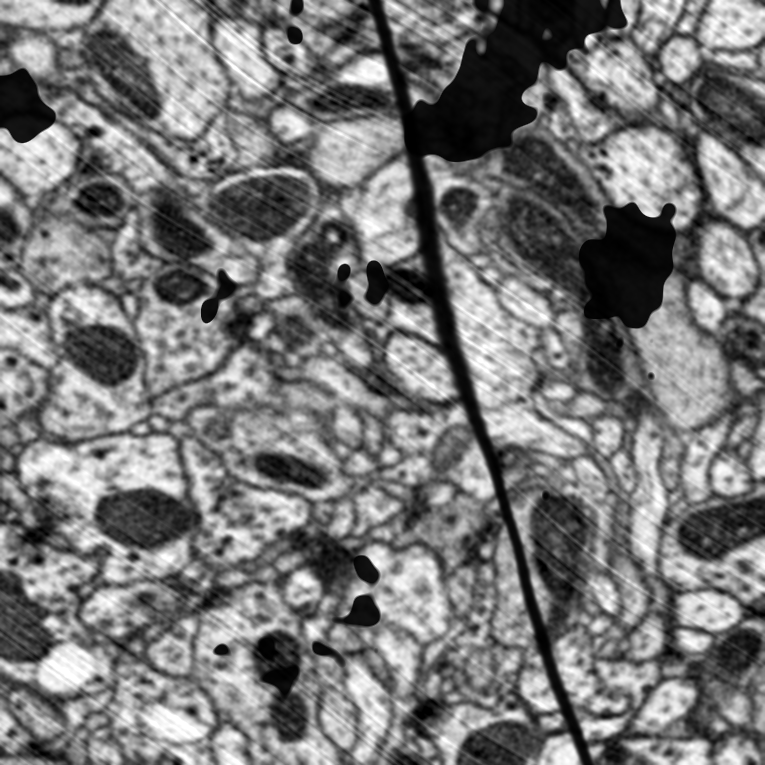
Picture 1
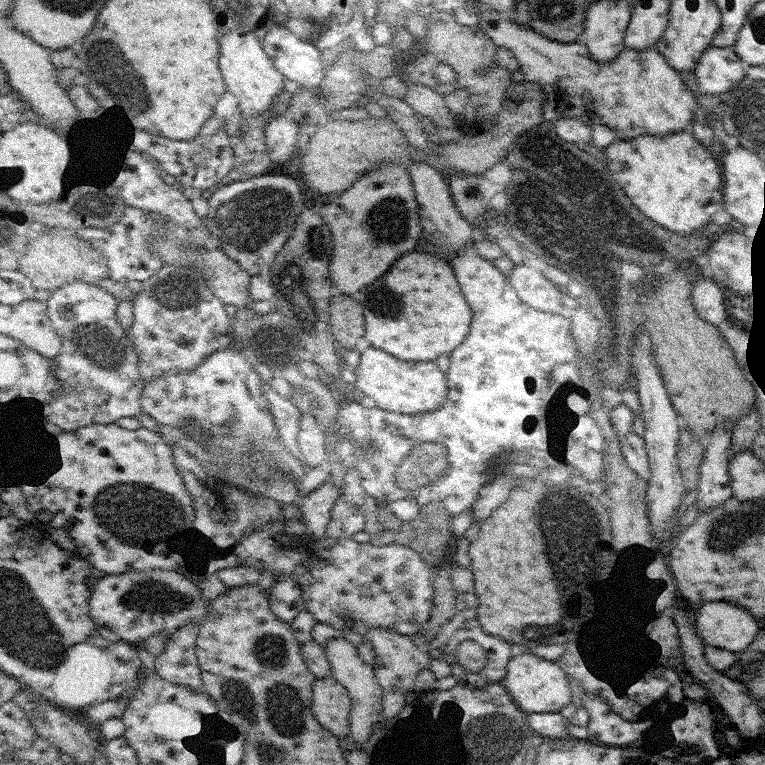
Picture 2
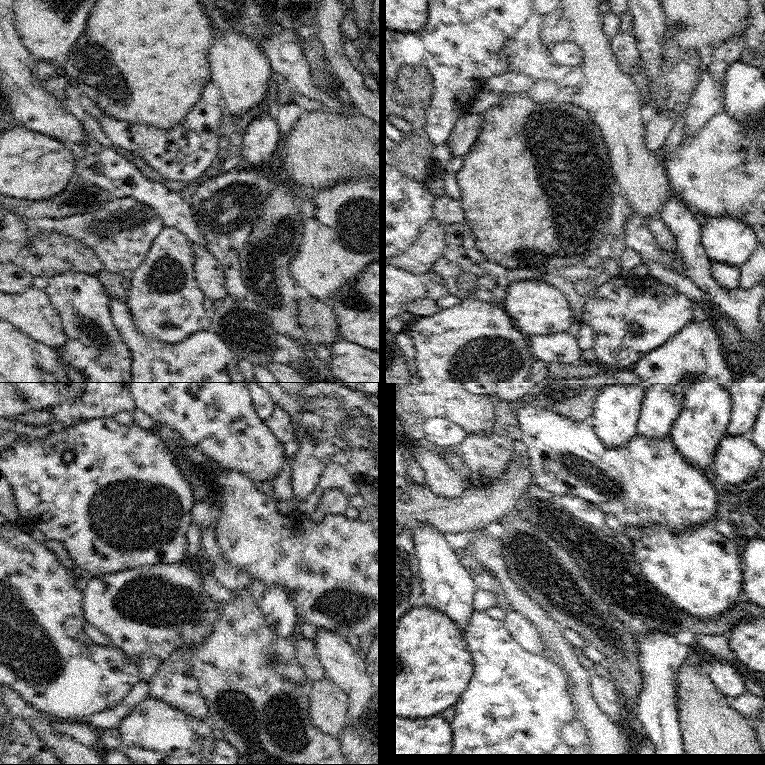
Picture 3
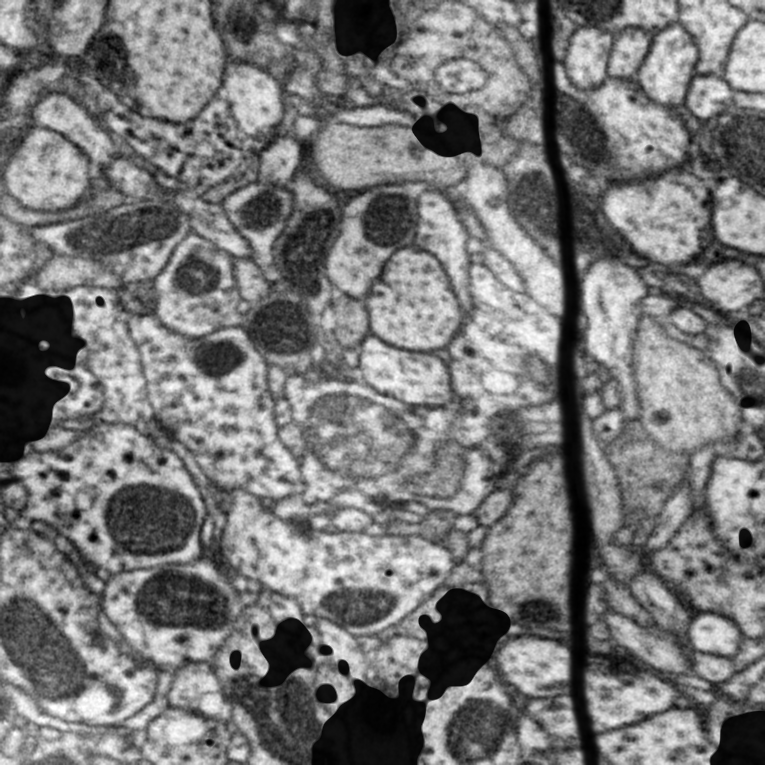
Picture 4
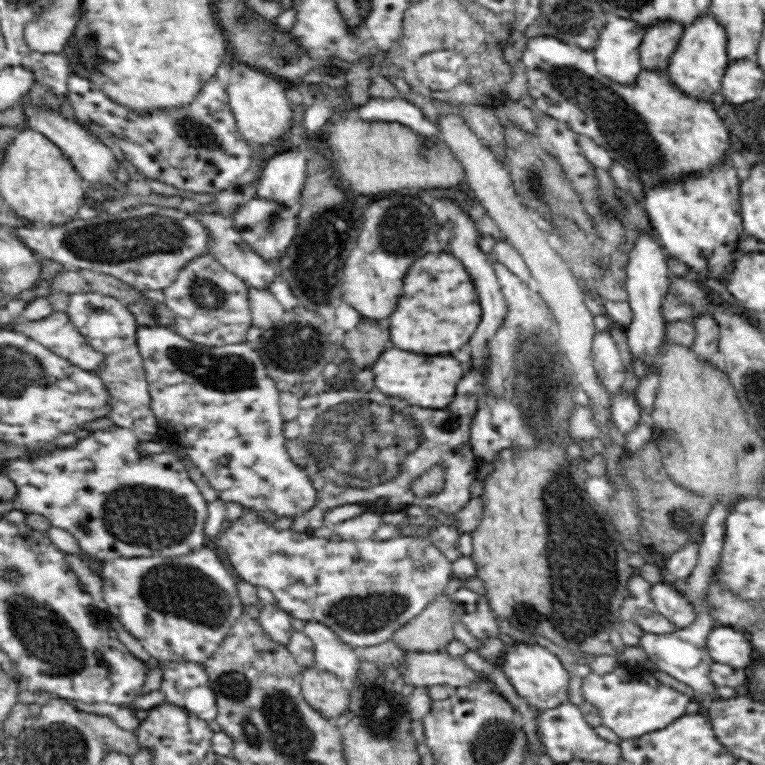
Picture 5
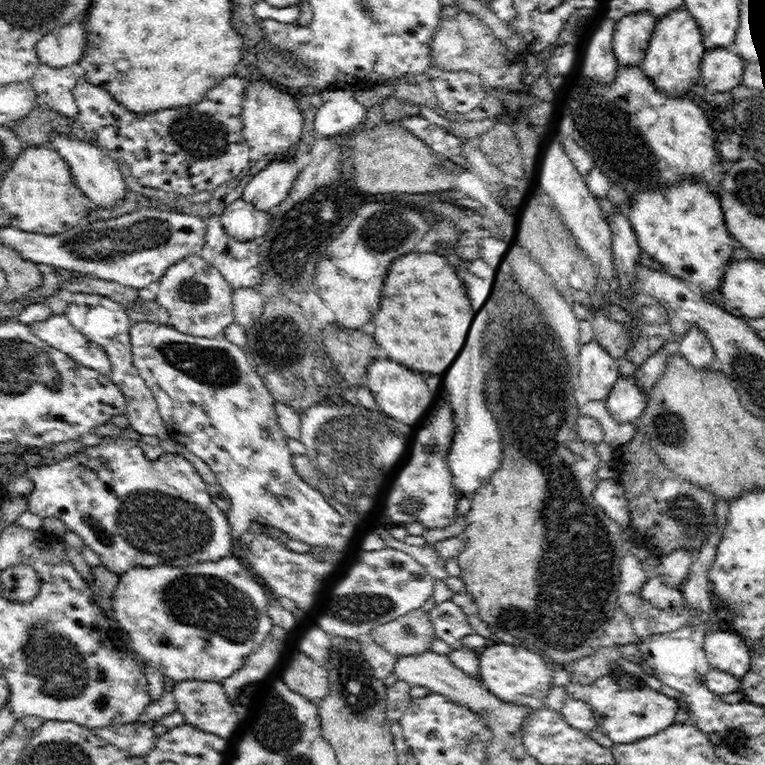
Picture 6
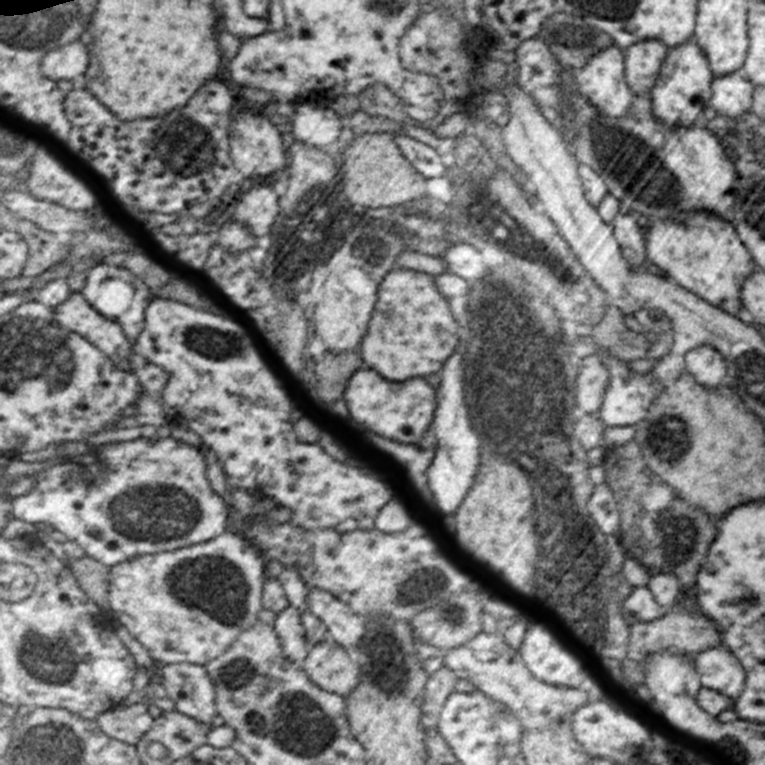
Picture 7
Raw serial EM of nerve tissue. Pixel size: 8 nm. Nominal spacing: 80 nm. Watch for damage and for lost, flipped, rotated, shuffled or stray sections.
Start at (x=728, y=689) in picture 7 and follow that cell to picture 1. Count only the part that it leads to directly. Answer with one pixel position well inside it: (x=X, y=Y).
(x=707, y=609)

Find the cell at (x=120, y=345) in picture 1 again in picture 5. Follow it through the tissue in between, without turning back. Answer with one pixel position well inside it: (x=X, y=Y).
(x=106, y=322)

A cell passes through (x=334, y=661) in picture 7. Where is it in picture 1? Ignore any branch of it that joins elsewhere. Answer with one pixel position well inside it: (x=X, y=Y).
(x=337, y=715)

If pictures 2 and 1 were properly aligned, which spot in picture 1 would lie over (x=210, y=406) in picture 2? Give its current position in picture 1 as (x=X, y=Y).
(x=231, y=400)

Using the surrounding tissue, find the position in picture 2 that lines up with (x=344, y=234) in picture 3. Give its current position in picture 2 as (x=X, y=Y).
(x=373, y=234)

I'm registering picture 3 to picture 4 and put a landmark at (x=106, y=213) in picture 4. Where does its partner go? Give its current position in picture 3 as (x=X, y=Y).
(x=94, y=207)

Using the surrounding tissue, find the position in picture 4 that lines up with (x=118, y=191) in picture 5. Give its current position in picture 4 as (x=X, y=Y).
(x=125, y=187)

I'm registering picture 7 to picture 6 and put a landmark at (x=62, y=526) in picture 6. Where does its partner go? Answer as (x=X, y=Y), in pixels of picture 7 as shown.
(x=49, y=525)

